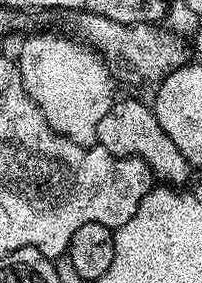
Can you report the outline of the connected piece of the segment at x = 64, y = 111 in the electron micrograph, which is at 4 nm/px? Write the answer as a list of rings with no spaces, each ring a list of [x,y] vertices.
[[[36,34],[21,44],[18,65],[22,84],[54,132],[79,146],[94,146],[97,145],[98,124],[102,116],[110,112],[117,97],[116,86],[112,83],[113,71],[91,46],[85,46],[75,37],[67,37]]]

